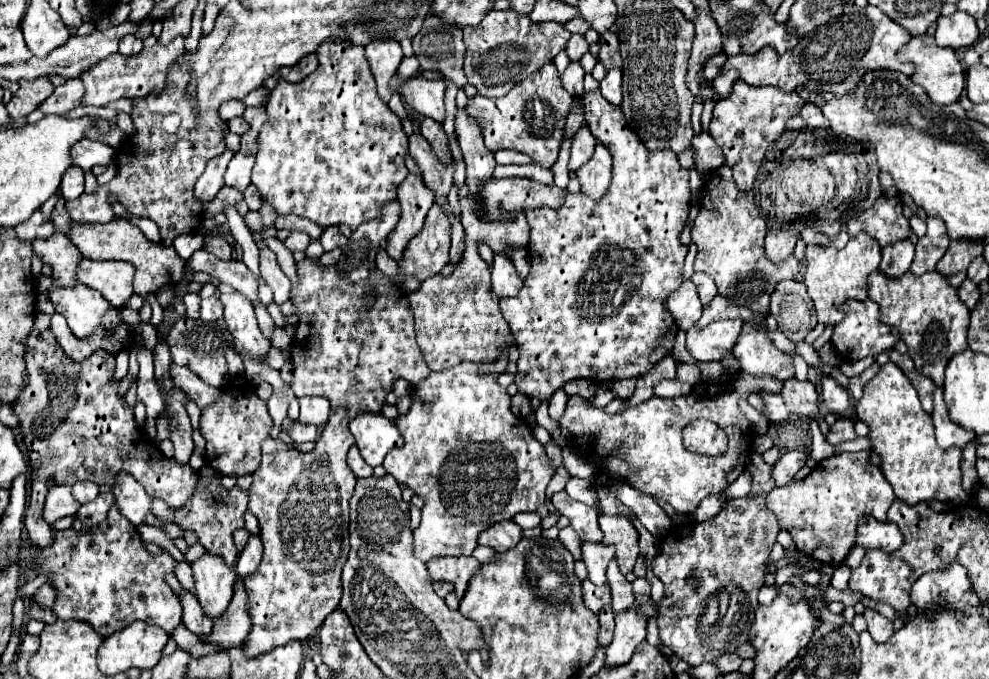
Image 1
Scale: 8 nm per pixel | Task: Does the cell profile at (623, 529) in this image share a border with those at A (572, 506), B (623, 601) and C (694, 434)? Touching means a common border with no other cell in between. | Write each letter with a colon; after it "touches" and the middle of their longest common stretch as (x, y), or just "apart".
A: touches (599, 527)
B: touches (618, 566)
C: apart

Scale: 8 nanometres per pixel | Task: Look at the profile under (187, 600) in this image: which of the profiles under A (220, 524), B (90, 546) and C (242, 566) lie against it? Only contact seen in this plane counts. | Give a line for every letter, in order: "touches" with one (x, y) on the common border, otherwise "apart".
A: apart
B: touches (182, 609)
C: apart

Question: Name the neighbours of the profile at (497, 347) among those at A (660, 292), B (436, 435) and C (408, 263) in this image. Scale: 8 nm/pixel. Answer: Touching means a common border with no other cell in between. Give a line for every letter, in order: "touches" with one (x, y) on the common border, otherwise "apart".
A: touches (505, 320)
B: touches (463, 361)
C: touches (430, 276)

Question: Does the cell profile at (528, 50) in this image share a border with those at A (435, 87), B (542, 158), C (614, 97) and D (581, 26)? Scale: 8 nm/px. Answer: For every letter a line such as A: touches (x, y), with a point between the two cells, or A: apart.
A: apart
B: touches (514, 84)
C: apart
D: touches (566, 29)

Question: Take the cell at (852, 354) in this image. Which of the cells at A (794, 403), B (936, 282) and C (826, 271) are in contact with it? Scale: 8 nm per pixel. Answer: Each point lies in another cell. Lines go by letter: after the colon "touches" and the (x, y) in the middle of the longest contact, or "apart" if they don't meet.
A: apart
B: touches (882, 320)
C: touches (843, 310)

